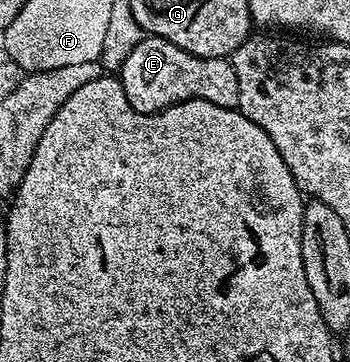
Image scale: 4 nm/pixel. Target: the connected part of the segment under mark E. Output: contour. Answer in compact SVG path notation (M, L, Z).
M149 35L131 50L119 70L119 78L123 85L123 93L127 93L127 101L131 101L131 109L144 115L156 115L163 108L173 103L182 103L188 99L211 101L211 105L236 108L239 101L239 77L235 77L235 69L229 59L215 57L199 57L195 53L187 53L179 49L179 45L171 45L171 41L160 39L158 35Z

